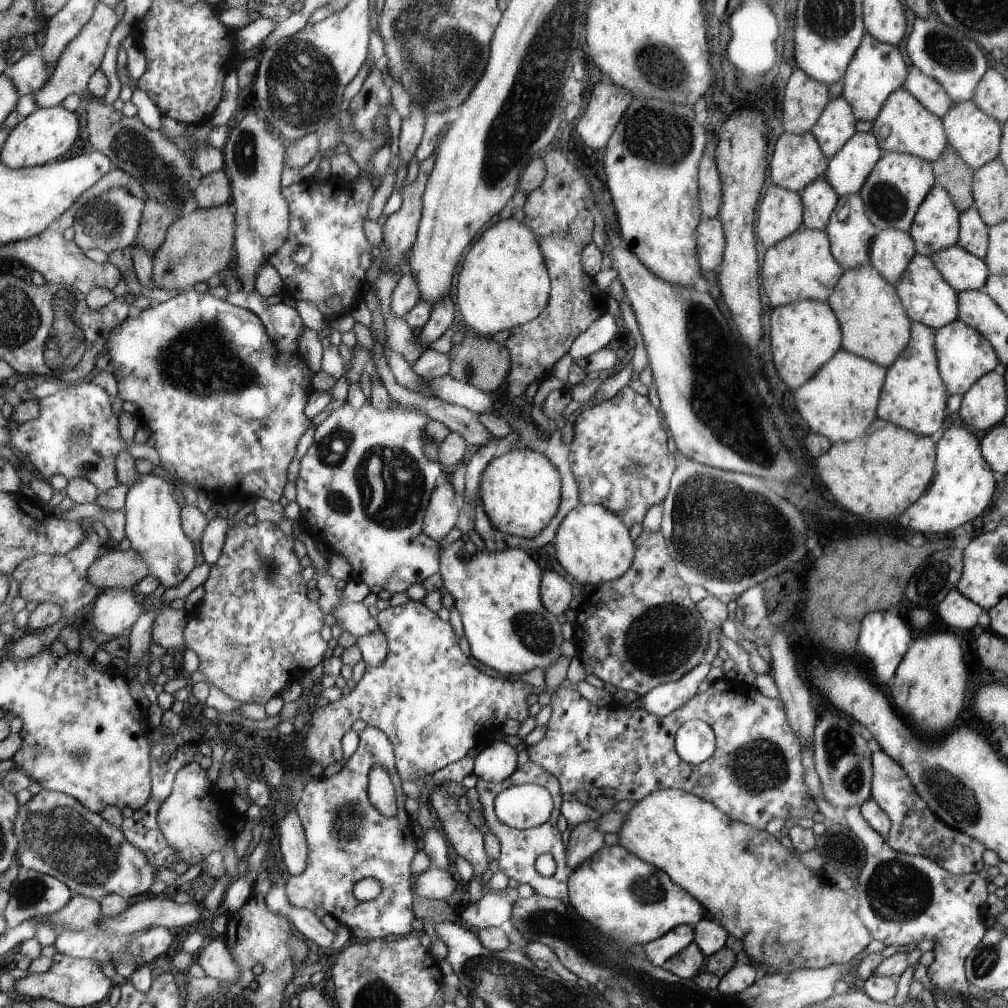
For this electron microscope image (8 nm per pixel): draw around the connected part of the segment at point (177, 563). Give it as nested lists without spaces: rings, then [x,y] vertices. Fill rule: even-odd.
[[[152,472],[142,474],[142,480],[138,480],[130,489],[125,509],[128,516],[127,538],[131,541],[131,548],[144,558],[144,562],[148,562],[152,576],[156,576],[156,580],[166,589],[182,584],[192,573],[196,552],[194,542],[186,532],[182,532],[182,508],[172,496],[175,488],[160,478]]]

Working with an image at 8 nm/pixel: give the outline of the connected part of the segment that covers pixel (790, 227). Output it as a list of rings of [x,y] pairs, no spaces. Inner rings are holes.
[[[771,184],[759,206],[756,234],[765,250],[795,232],[802,224],[802,201],[799,192]]]

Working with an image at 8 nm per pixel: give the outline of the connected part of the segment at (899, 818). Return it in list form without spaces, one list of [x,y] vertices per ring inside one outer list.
[[[883,750],[872,754],[872,788],[871,798],[878,802],[878,806],[884,810],[891,820],[891,829],[887,835],[887,841],[896,850],[912,856],[923,856],[939,863],[944,870],[951,871],[955,876],[960,874],[972,874],[981,872],[984,866],[982,854],[986,850],[984,843],[975,838],[970,838],[963,831],[948,826],[939,815],[928,806],[923,798],[920,798],[916,787],[912,784],[907,770],[900,766],[891,755]]]

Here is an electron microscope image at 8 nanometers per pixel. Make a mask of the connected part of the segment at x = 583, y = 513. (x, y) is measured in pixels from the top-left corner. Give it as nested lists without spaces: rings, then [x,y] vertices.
[[[582,504],[568,512],[560,522],[554,546],[558,562],[564,570],[581,584],[602,585],[620,578],[632,566],[635,560],[635,541],[624,520],[612,510],[600,504]]]

